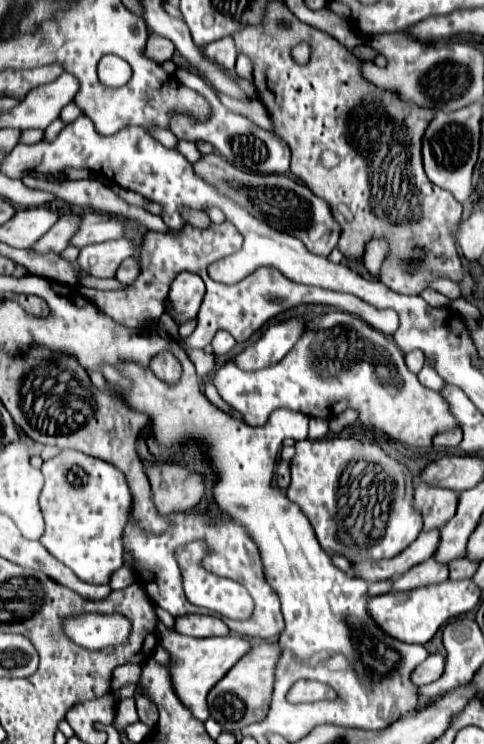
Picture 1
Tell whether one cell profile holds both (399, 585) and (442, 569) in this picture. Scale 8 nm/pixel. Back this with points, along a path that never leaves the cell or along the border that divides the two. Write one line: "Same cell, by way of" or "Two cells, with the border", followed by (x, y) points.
Same cell, by way of (423, 570), (442, 568)

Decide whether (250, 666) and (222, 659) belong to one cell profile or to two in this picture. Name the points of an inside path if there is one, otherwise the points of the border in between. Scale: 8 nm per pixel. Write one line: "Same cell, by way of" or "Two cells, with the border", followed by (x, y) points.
Two cells, with the border (214, 686), (217, 686), (217, 683), (221, 682), (222, 678), (225, 678), (225, 675), (246, 654), (250, 653), (254, 643)

